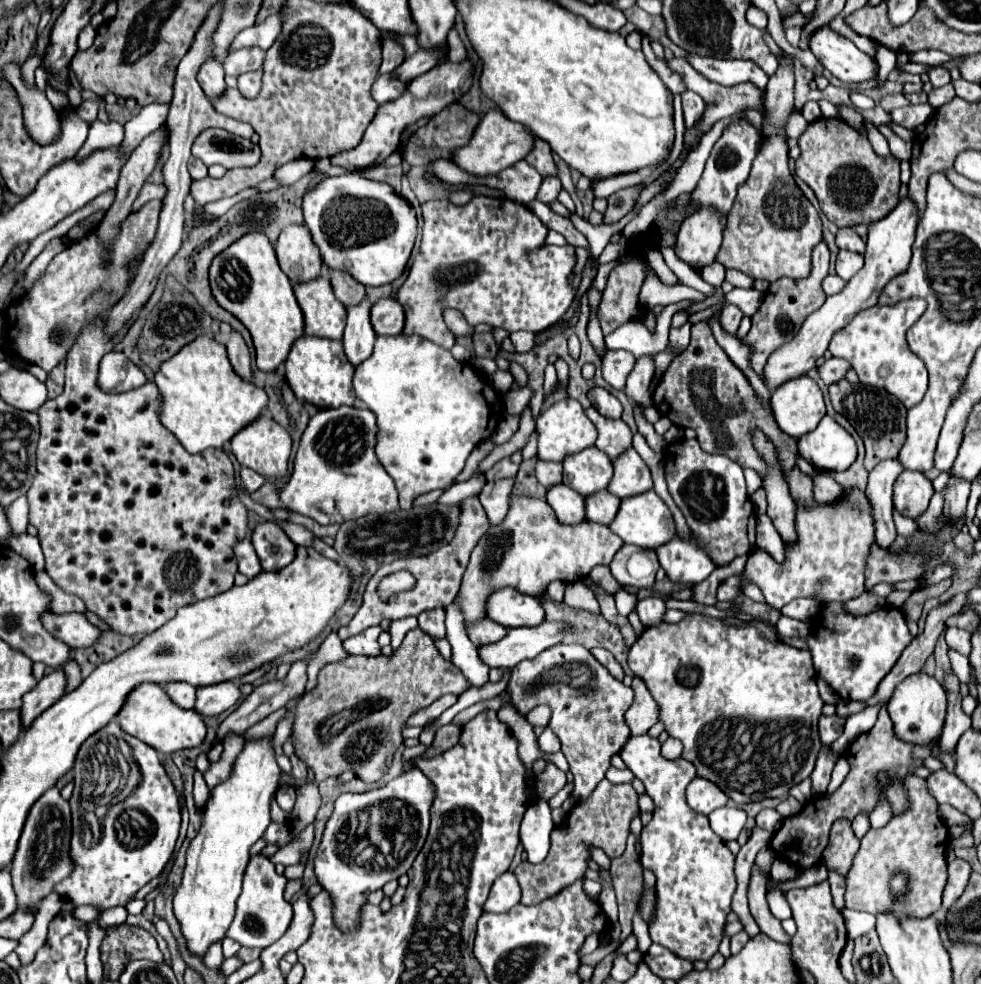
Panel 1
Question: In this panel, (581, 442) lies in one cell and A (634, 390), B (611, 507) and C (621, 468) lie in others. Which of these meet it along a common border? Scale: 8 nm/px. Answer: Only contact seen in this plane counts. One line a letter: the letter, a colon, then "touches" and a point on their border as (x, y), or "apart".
A: apart
B: apart
C: apart

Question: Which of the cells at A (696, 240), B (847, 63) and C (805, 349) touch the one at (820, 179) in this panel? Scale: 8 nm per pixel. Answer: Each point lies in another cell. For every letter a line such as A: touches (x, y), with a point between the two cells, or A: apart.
A: apart
B: apart
C: touches (884, 215)

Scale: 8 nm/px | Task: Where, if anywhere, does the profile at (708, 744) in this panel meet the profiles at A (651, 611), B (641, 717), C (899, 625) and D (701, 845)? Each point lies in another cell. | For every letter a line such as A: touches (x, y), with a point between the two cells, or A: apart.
A: touches (655, 626)
B: touches (650, 694)
C: touches (812, 663)
D: touches (691, 763)

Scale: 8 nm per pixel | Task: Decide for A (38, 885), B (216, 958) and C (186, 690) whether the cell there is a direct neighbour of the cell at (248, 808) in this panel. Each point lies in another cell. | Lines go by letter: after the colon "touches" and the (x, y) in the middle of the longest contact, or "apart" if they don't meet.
A: apart
B: touches (210, 945)
C: apart

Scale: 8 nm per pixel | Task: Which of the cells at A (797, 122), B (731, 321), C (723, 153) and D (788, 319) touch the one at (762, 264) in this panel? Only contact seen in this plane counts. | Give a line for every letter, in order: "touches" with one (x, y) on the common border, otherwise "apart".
A: touches (790, 113)
B: apart
C: touches (742, 183)
D: touches (805, 276)

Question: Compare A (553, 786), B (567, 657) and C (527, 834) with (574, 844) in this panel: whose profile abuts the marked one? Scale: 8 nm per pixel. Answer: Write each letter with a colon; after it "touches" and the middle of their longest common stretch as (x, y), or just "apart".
A: apart
B: touches (591, 792)
C: touches (547, 852)

